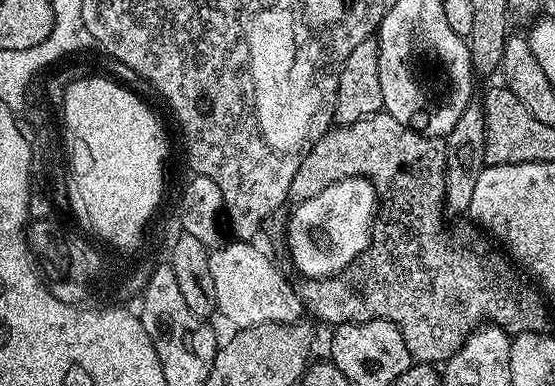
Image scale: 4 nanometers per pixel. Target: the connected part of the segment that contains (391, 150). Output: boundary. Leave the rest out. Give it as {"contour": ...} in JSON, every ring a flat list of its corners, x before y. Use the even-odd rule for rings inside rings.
{"contour":[[385,111,348,125,336,124,312,149,307,150,297,175,293,175,290,196,295,199,312,197,341,179,369,173,377,173,377,177,383,179,383,185,389,185,395,177,401,177,401,171,411,171,411,155,413,130,397,123,397,119]]}

